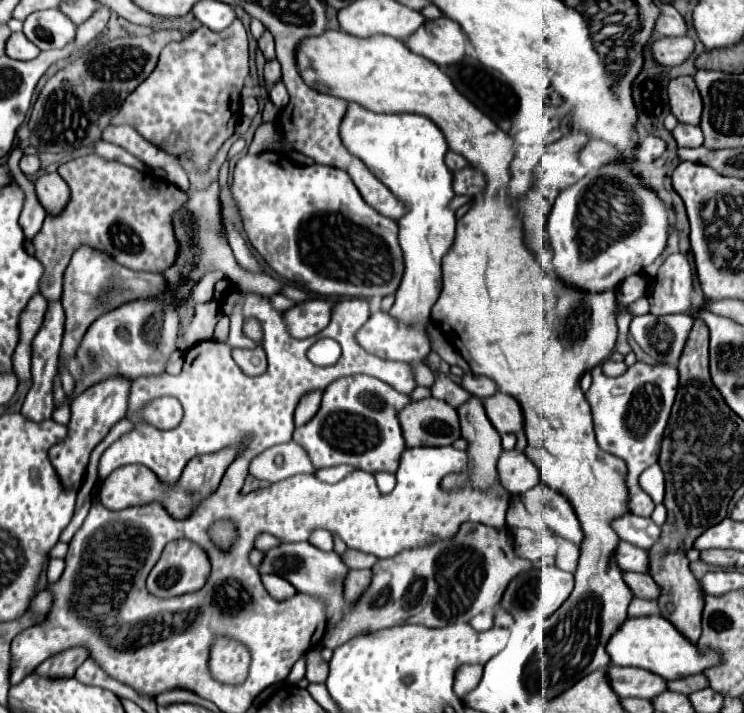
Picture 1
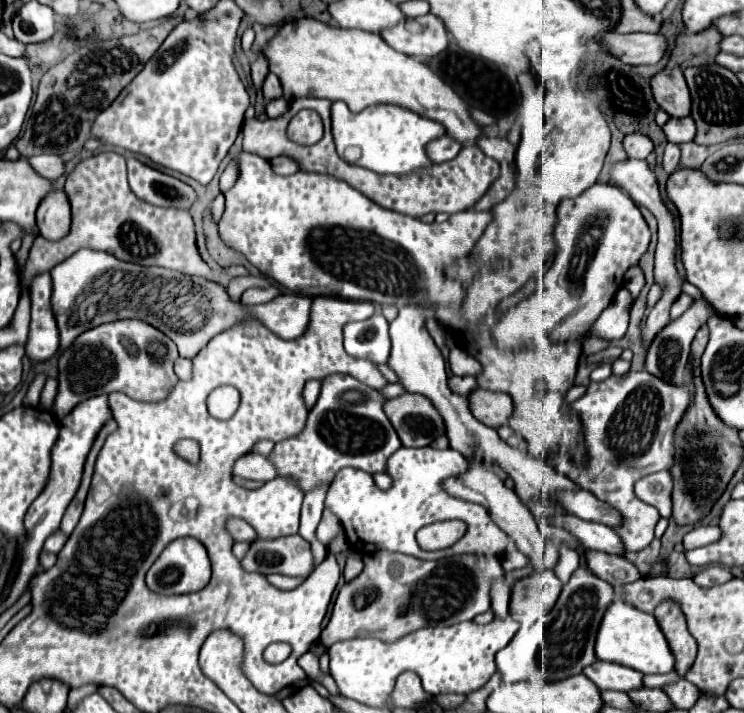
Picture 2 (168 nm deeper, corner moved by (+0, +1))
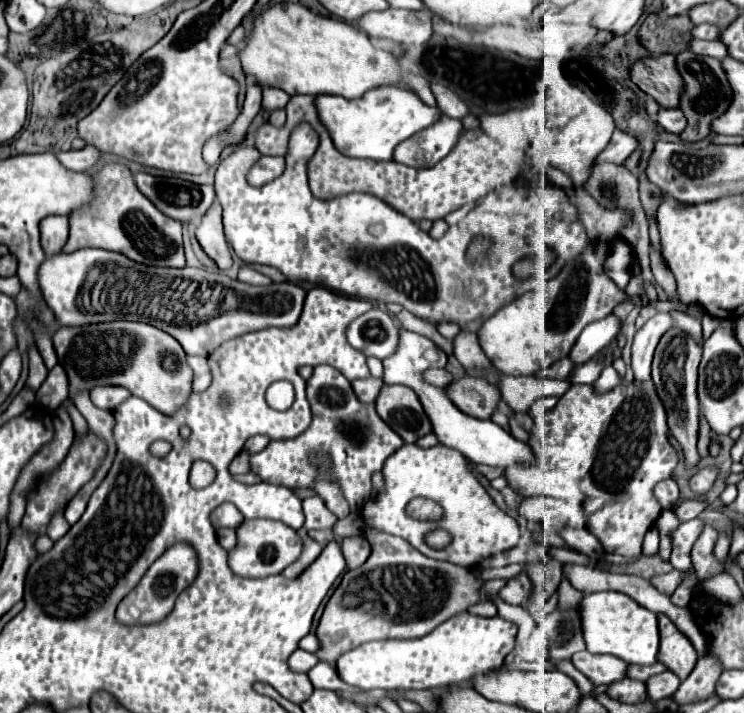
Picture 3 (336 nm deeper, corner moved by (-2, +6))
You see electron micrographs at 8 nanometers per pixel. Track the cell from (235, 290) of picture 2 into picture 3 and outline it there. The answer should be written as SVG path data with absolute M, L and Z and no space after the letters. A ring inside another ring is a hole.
M218 202L212 204L208 214L202 218L202 224L196 228L196 240L220 270L228 270L232 266L230 250L222 232L222 208Z

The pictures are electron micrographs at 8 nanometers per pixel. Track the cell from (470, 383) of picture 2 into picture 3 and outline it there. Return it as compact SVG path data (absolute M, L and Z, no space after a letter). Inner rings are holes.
M432 368L430 372L422 372L422 376L426 376L428 384L434 384L438 388L444 388L446 384L452 382L452 376L446 370L436 370L436 368Z

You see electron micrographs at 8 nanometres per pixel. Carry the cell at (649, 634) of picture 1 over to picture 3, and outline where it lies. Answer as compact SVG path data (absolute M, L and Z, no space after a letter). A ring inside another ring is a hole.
M594 592L578 602L582 616L582 636L586 650L594 654L614 654L626 664L654 664L658 654L658 618L630 596L620 592Z

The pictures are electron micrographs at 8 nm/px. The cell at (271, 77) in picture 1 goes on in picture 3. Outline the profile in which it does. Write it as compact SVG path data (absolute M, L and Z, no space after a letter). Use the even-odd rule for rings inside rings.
M278 88L262 90L262 108L268 112L284 108L288 104L288 100L290 100L290 96L284 90L278 90Z

